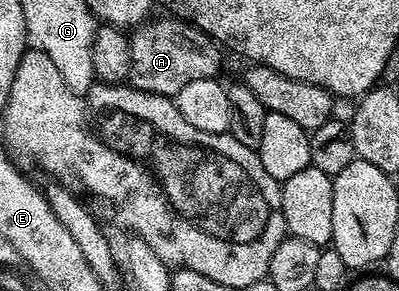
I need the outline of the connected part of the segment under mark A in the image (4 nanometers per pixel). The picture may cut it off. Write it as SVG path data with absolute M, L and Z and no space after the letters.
M164 16L165 18L150 17L132 31L129 40L129 51L131 52L131 68L129 69L128 85L135 90L161 94L164 98L176 96L185 84L193 80L218 77L221 70L221 54L223 50L218 43L214 42L208 34L196 26L176 17Z

